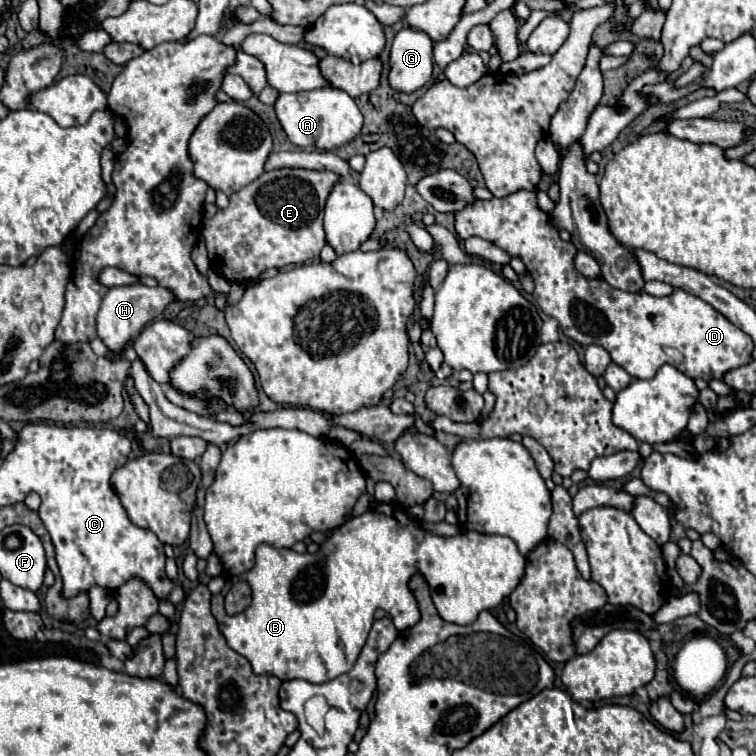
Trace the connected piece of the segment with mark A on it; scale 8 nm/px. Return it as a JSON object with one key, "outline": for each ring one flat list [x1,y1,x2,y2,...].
{"outline":[[325,87,321,91,299,91,295,95,281,93,275,103,275,111,289,141,303,149,335,149,349,143,363,127,363,115,355,99,333,87]]}

